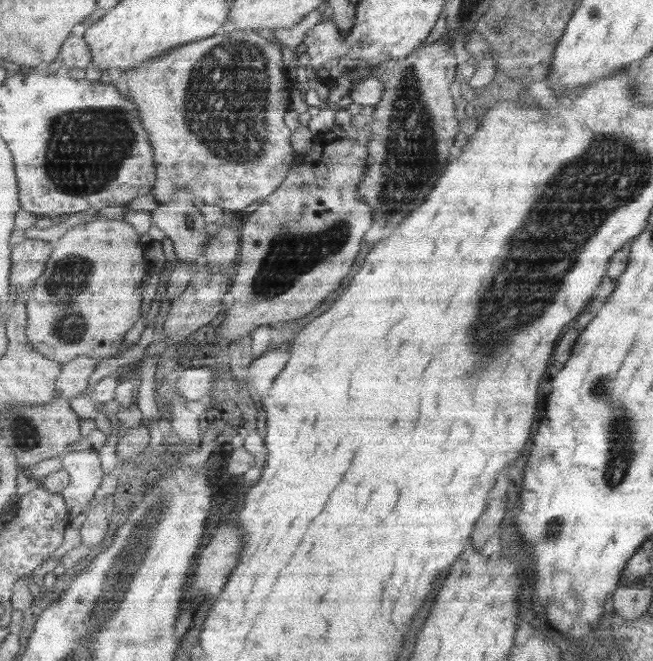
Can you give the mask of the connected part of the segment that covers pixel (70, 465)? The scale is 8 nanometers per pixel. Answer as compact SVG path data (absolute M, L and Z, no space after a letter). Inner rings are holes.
M95 450L68 452L63 460L63 468L71 472L71 484L63 492L70 509L71 519L86 512L96 492L104 484L102 458Z

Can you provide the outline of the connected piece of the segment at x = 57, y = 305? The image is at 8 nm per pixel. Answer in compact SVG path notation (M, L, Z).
M97 218L92 222L81 224L72 230L69 230L59 242L55 243L56 247L49 260L46 272L33 288L34 294L28 302L28 310L30 310L30 340L32 344L44 355L50 357L52 360L61 362L63 365L76 360L79 356L88 355L96 358L99 361L106 360L121 354L122 346L126 342L128 332L140 322L142 319L142 308L144 308L144 293L145 293L145 278L148 274L148 260L146 260L146 244L142 243L142 235L134 228L134 226L127 221L110 220L106 218Z

